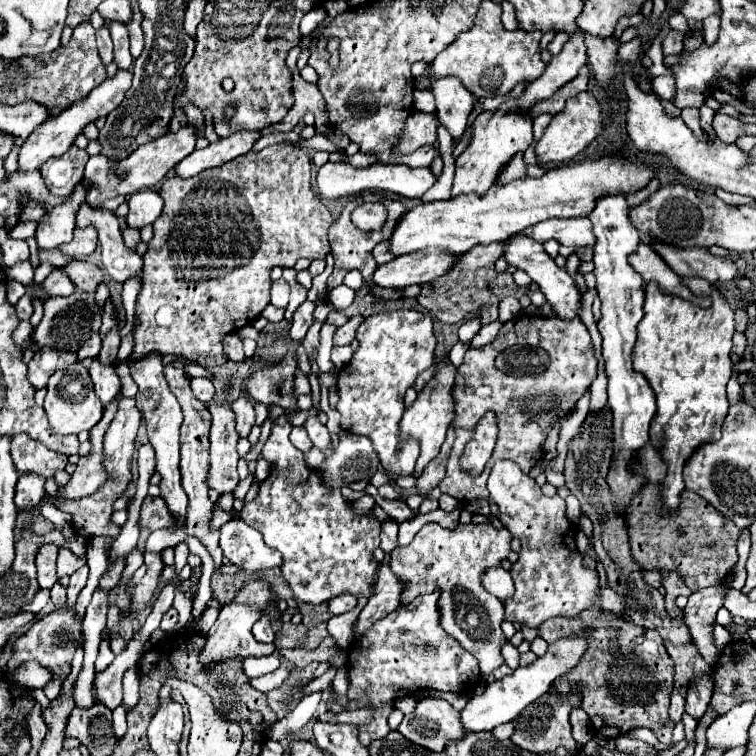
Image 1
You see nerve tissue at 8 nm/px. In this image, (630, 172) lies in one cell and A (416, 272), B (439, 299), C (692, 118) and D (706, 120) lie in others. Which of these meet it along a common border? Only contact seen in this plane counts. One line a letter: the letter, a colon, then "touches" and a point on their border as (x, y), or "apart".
A: touches (428, 248)
B: touches (479, 244)
C: apart
D: apart

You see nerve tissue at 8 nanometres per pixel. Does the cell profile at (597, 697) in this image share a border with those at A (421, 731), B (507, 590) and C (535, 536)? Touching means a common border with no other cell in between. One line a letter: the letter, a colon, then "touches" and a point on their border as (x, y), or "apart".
A: apart
B: apart
C: touches (572, 615)

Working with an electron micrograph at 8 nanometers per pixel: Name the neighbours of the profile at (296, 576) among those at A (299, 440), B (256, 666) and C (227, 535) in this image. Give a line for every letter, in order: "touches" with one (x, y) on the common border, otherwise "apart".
A: touches (293, 444)
B: apart
C: touches (262, 537)

